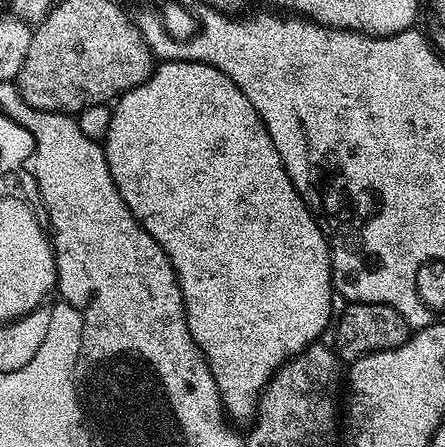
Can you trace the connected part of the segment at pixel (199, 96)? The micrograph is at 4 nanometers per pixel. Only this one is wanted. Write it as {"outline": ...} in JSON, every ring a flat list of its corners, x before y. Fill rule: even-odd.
{"outline":[[170,60,161,65,161,68,159,65,137,88,123,93,115,101,116,109,113,110,112,121,108,124,108,141,103,141,102,144,104,161,110,166,110,174,114,178,114,186,118,186,118,194,122,194,126,206,136,216,137,222,156,239,158,246,168,255,172,269,176,271,176,281,182,290,188,319,188,335,194,338,214,374,214,382,220,391,225,413,233,421,247,421,255,413,256,401,273,374,293,356,317,343,323,337,320,335,327,328,329,331,333,323,334,289,330,240,327,235,324,237,319,222,312,217,313,209,298,194,278,150,274,150,274,142,258,110,250,106,250,98,246,98,246,94,242,94,242,90,238,90,238,86,234,86,234,82,230,82,230,78,222,74,222,70,209,64,202,64,198,60]]}

